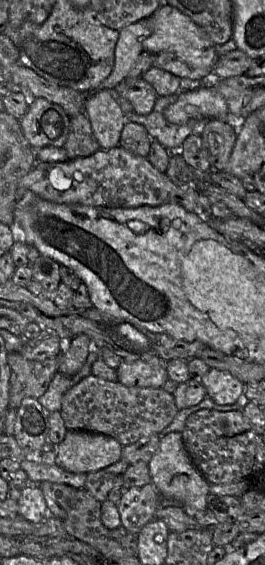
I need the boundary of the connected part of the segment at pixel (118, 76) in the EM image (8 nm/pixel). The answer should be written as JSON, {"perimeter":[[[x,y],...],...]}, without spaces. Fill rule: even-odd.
{"perimeter":[[[151,16],[128,24],[119,30],[114,67],[109,77],[102,83],[101,88],[114,90],[128,76],[143,51],[144,40],[152,31],[153,18]]]}

